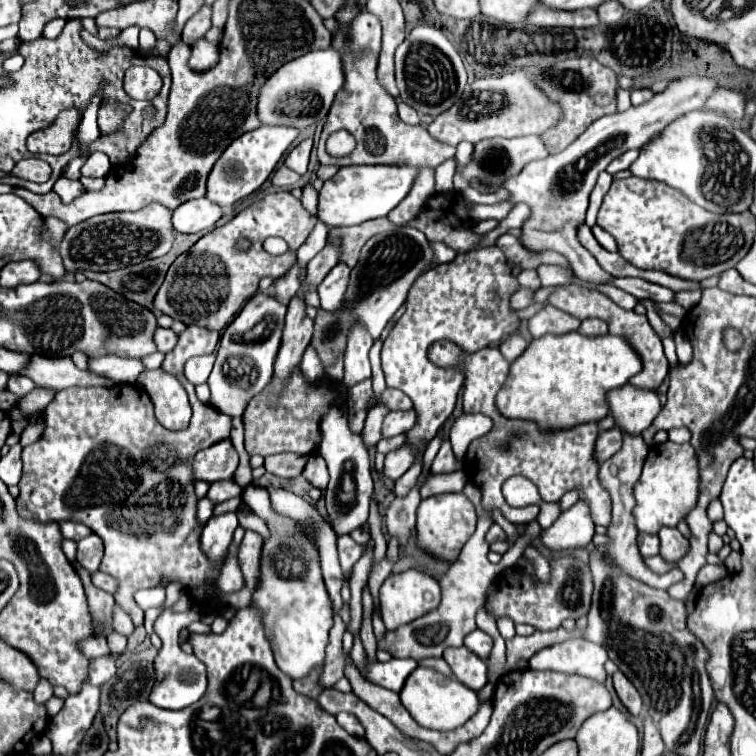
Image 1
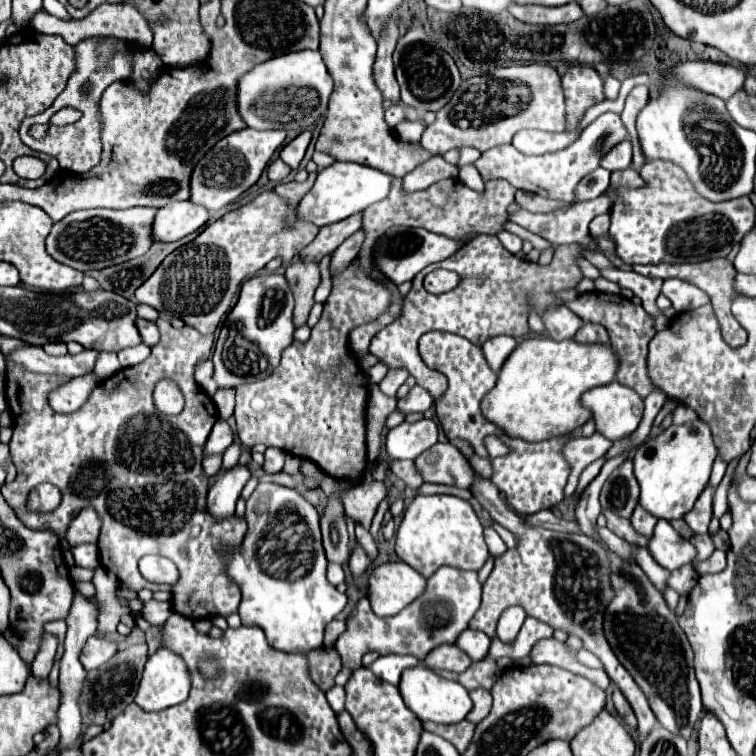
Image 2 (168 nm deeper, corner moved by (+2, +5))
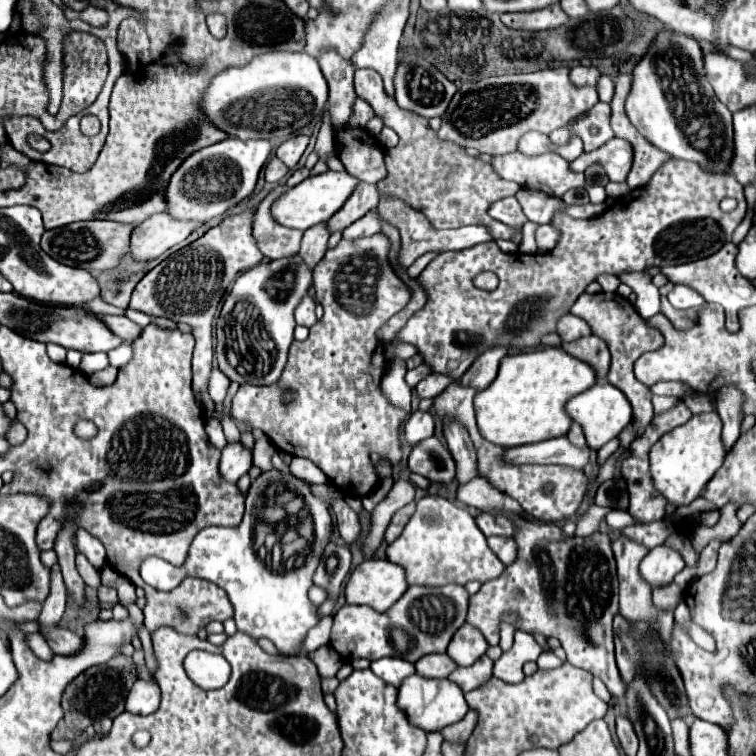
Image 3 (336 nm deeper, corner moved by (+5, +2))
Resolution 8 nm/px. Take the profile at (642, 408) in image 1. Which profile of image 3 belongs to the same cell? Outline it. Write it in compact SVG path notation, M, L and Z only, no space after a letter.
M602 381L602 383L596 383L592 385L590 389L586 389L584 393L572 397L568 403L566 403L566 413L570 415L572 421L576 421L582 431L584 431L584 437L588 441L588 447L590 449L600 449L602 445L606 445L610 439L614 439L616 435L620 435L620 431L628 425L628 421L632 419L632 407L628 403L628 399L620 393L620 389L616 389L614 385L610 385L608 381Z

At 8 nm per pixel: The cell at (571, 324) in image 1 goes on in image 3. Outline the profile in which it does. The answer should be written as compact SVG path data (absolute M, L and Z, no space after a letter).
M568 313L558 321L558 335L562 337L562 341L576 341L580 337L592 335L592 331L584 319Z

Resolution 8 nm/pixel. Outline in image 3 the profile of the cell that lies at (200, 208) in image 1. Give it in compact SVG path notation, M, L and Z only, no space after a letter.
M156 213L134 227L130 237L130 253L136 261L152 261L170 247L182 243L192 231L192 221L174 221L168 213Z

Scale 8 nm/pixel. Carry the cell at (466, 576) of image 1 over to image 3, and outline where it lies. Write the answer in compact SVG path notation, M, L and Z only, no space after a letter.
M444 585L444 587L408 587L408 591L384 613L374 611L364 605L344 605L334 615L330 645L340 653L344 661L352 659L382 659L382 657L400 657L410 663L416 663L420 657L428 653L446 653L446 647L452 635L464 625L468 611L468 591L460 585Z

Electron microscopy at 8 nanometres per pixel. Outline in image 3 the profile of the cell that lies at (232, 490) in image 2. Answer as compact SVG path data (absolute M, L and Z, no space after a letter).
M226 443L220 459L220 473L226 481L236 483L252 467L252 451L238 443Z

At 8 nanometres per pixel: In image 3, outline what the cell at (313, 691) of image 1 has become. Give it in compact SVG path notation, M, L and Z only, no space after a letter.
M324 645L316 651L312 651L308 657L314 661L314 665L318 667L322 677L334 677L336 671L342 667L342 657L330 645Z

